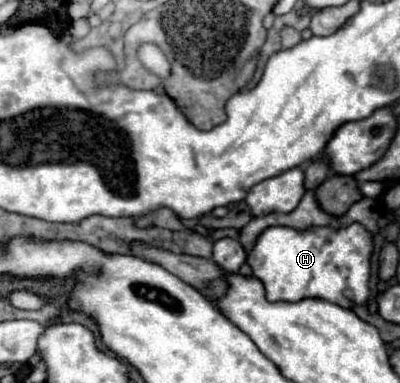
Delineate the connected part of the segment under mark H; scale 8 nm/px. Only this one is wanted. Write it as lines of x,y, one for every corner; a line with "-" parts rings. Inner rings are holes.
350,224
340,230
310,228
304,232
290,230
288,226
270,226
262,230
258,242
248,252
248,264
252,274
262,280
270,302
322,298
352,308
370,296
370,254
372,234
360,224

